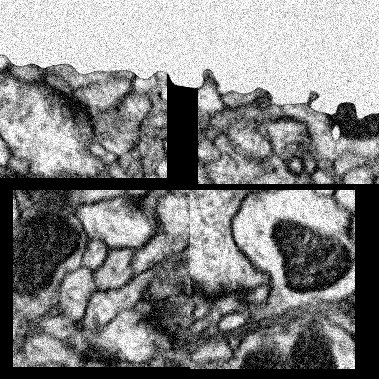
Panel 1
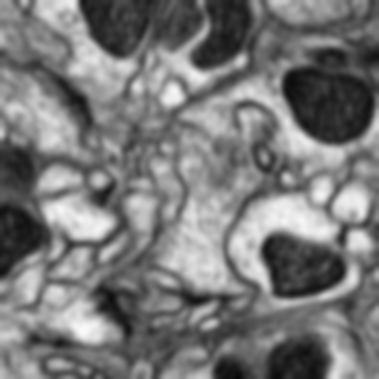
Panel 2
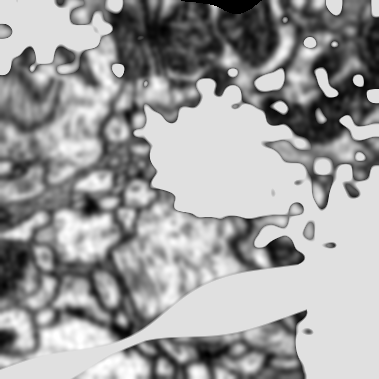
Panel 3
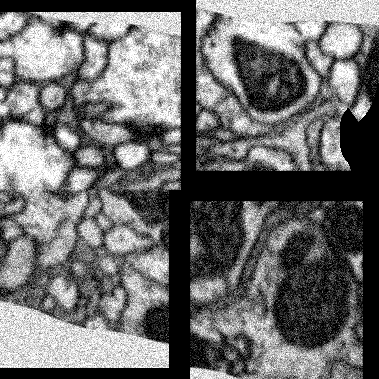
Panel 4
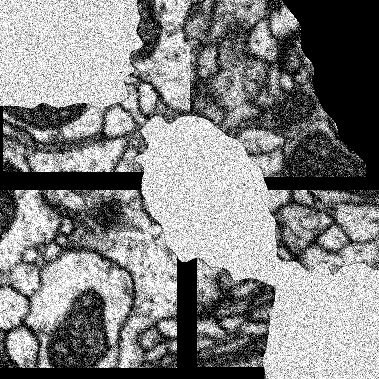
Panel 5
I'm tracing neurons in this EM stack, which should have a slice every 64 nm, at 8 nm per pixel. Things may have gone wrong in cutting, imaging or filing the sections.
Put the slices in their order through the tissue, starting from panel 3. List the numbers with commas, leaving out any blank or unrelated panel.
3, 4, 5, 2, 1

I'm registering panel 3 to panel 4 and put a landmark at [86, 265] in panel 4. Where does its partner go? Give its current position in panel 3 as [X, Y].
[121, 158]

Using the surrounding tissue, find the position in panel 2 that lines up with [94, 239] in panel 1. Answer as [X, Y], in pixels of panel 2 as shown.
[54, 236]

